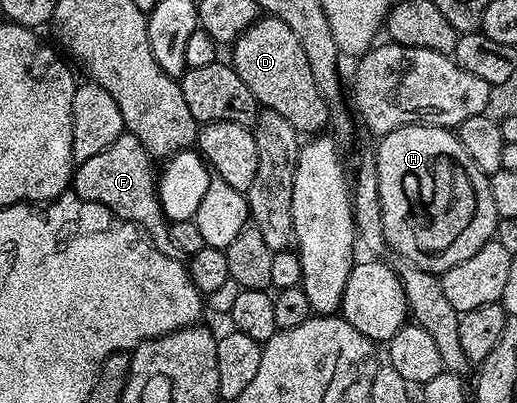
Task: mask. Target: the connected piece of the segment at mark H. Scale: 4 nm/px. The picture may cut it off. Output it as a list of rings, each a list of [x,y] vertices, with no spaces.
[[[401,126],[392,132],[381,135],[377,142],[374,159],[376,160],[376,176],[380,182],[380,208],[384,216],[384,236],[387,247],[391,251],[394,249],[402,257],[403,263],[440,276],[448,268],[460,264],[460,260],[468,260],[468,256],[480,252],[480,248],[484,248],[484,244],[495,237],[499,217],[496,212],[496,204],[492,204],[489,177],[480,168],[476,168],[472,156],[468,156],[468,152],[464,152],[464,144],[460,144],[457,133],[453,129],[445,126]]]

